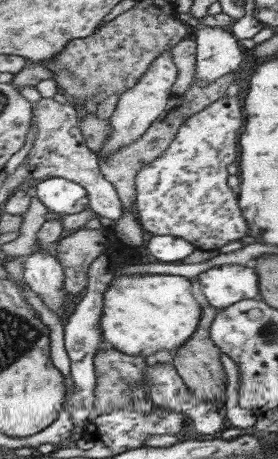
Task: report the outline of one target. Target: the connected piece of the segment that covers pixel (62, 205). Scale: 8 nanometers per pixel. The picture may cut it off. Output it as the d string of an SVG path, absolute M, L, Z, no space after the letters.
M65 178L40 180L36 185L36 197L56 214L68 216L90 209L88 191L82 185Z

